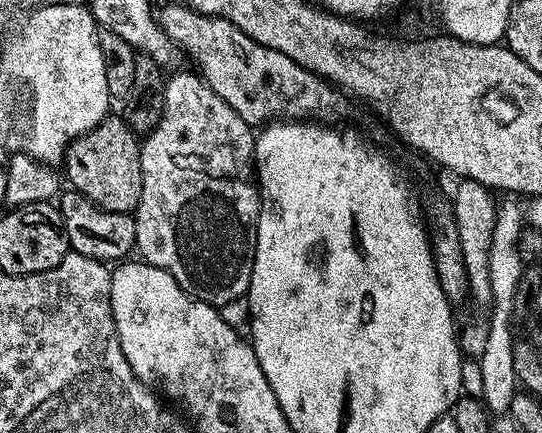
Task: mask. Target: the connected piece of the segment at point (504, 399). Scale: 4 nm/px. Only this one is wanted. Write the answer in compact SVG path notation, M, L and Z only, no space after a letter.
M514 202L501 203L495 216L495 230L492 232L490 252L490 272L492 288L492 311L494 315L488 318L490 331L484 352L477 359L484 379L484 390L481 396L486 403L486 409L494 416L502 416L509 411L512 396L519 393L516 364L512 364L514 342L510 338L512 330L511 314L513 312L513 296L516 295L517 284L520 283L524 269L524 259L519 253L519 242L524 229L524 210Z

